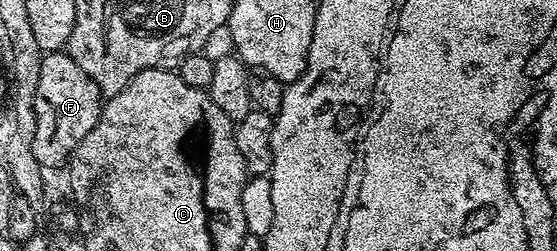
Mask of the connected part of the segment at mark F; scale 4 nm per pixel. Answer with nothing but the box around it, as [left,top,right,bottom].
[31,51,105,170]

